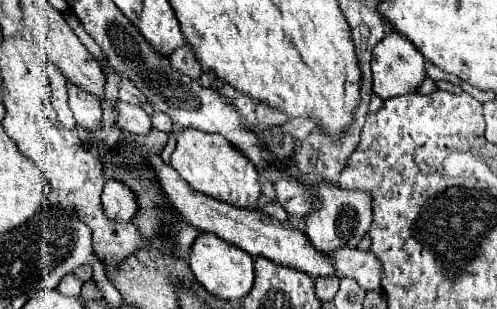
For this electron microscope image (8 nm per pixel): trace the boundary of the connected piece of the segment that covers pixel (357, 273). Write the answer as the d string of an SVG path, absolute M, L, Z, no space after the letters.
M339 249L335 255L335 267L339 267L339 275L351 277L363 287L365 291L381 291L381 277L383 267L379 265L379 259L373 255L373 251L361 251L361 249Z

